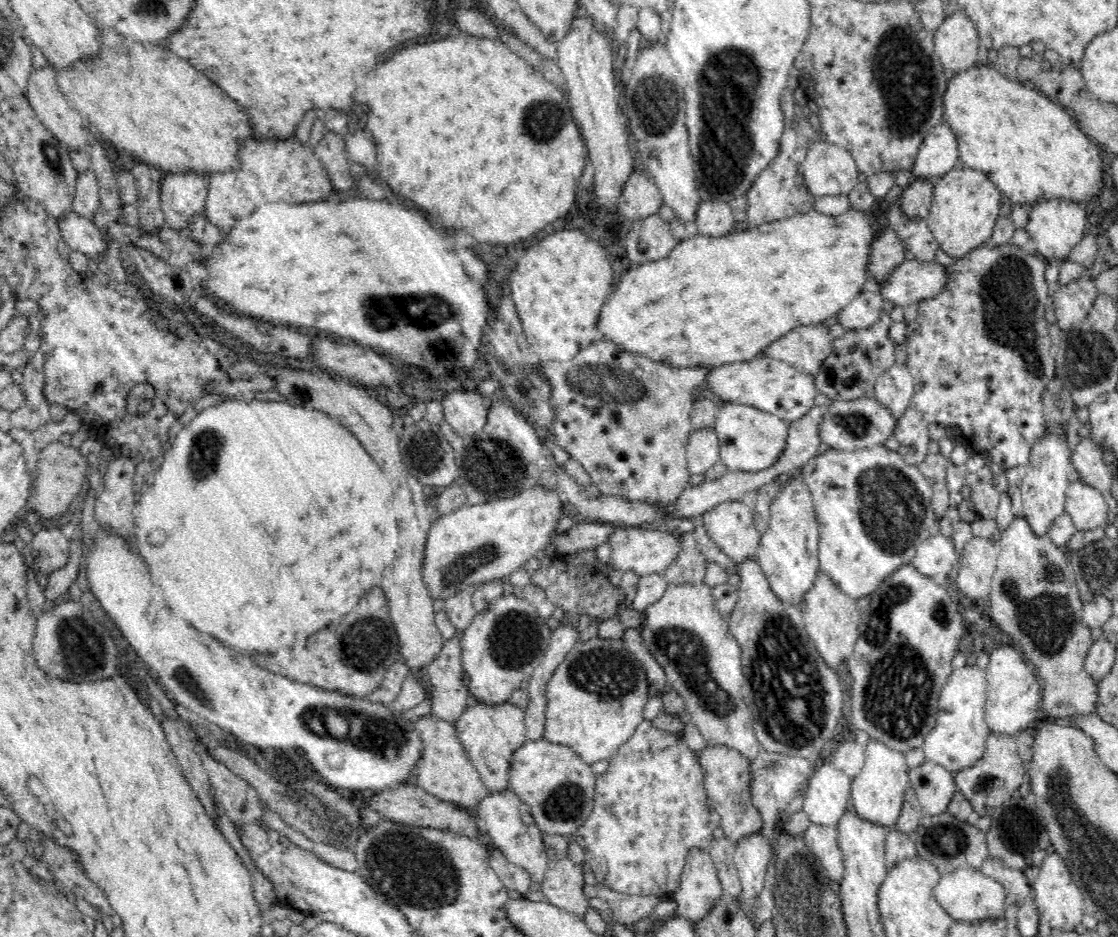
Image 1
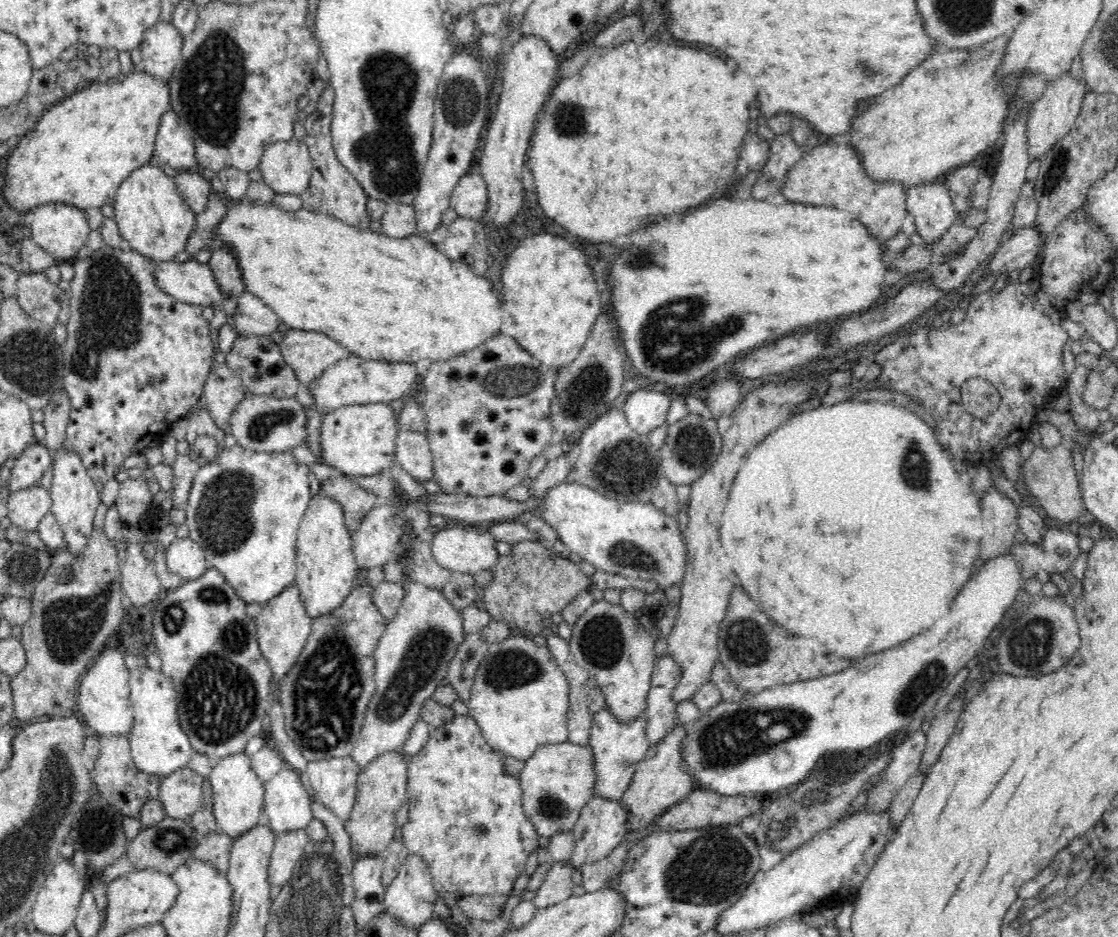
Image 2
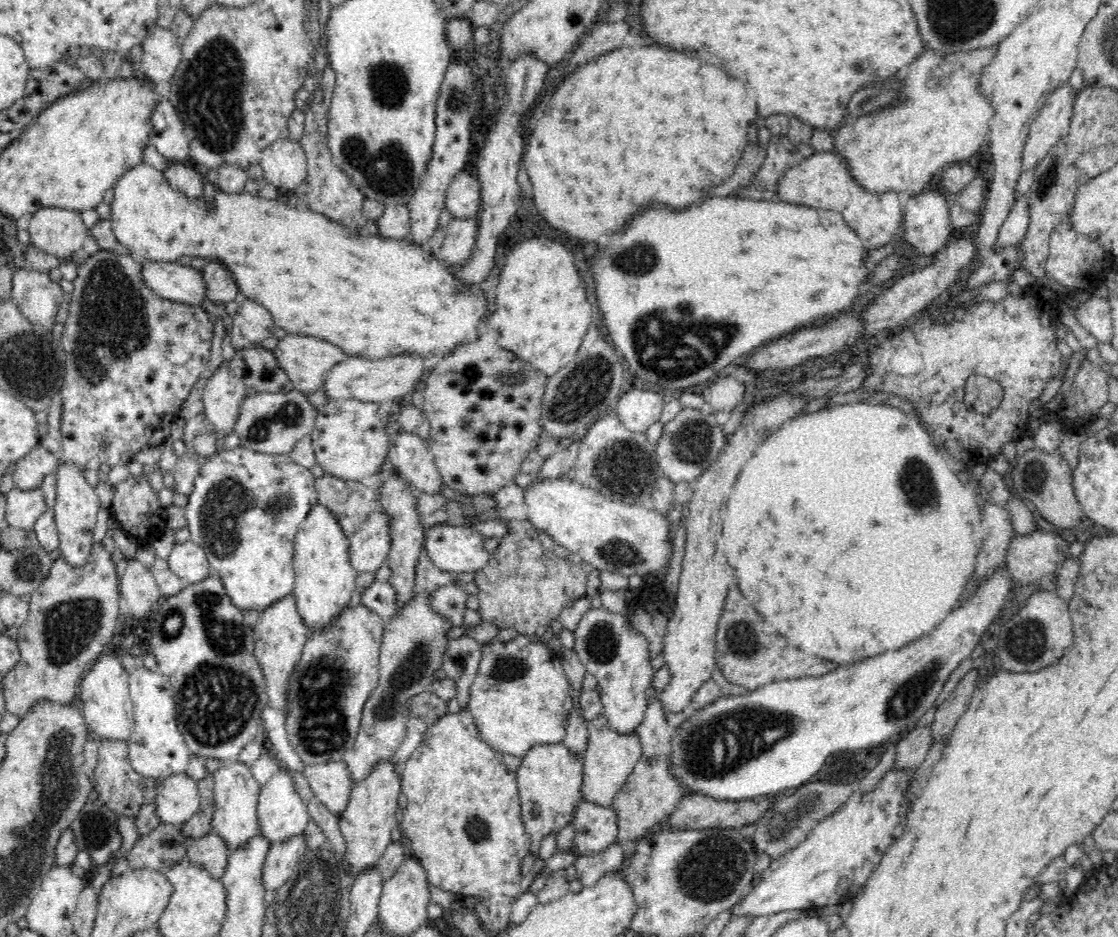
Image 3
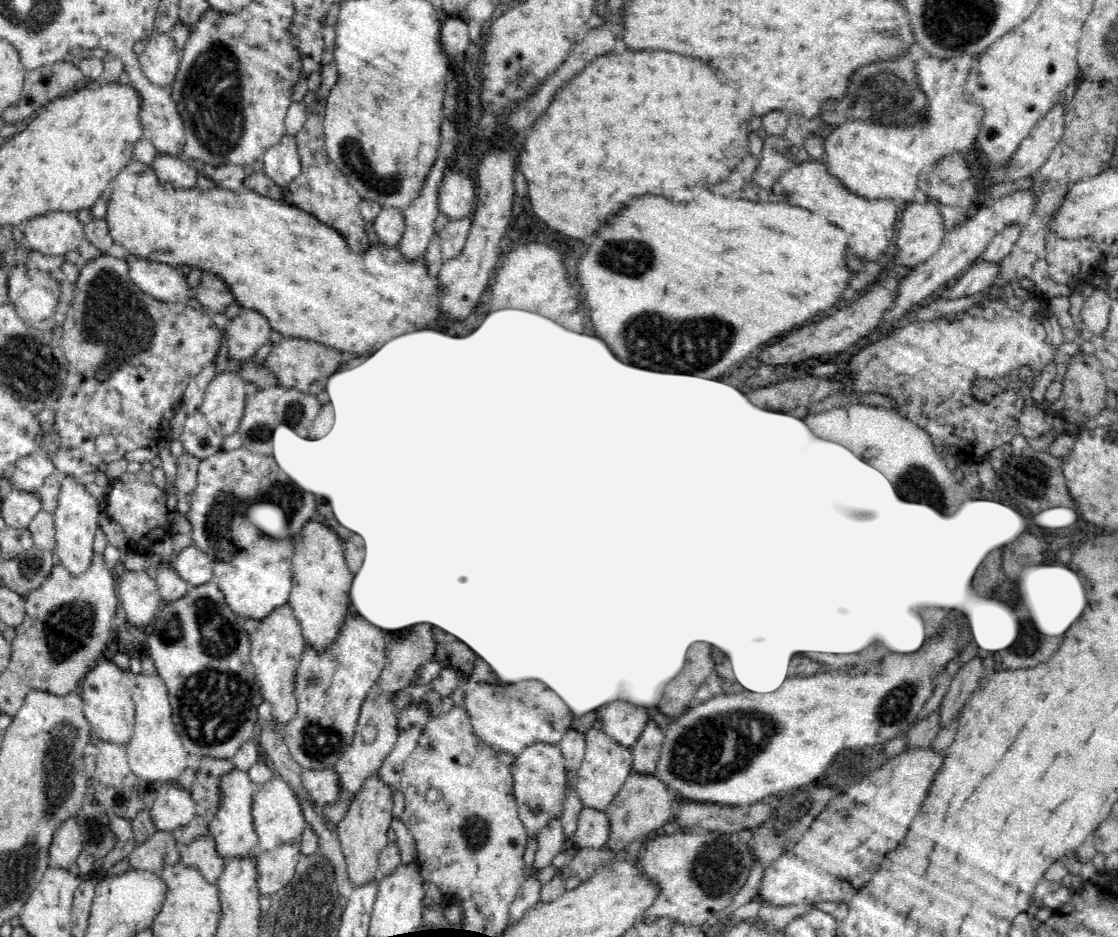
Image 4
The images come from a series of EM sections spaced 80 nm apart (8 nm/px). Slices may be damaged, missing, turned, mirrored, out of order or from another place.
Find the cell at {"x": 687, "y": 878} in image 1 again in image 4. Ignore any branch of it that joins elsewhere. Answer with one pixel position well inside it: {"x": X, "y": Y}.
{"x": 399, "y": 910}

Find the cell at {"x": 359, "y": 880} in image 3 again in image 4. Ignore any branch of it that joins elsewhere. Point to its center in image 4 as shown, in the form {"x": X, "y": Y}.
{"x": 353, "y": 933}

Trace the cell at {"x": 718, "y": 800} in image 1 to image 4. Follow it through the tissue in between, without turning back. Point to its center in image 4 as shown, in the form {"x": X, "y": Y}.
{"x": 362, "y": 834}

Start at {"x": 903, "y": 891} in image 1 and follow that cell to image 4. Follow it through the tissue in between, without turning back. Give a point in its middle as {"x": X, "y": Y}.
{"x": 188, "y": 924}

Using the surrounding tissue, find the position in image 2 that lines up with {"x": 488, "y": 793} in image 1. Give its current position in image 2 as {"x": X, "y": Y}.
{"x": 629, "y": 793}

